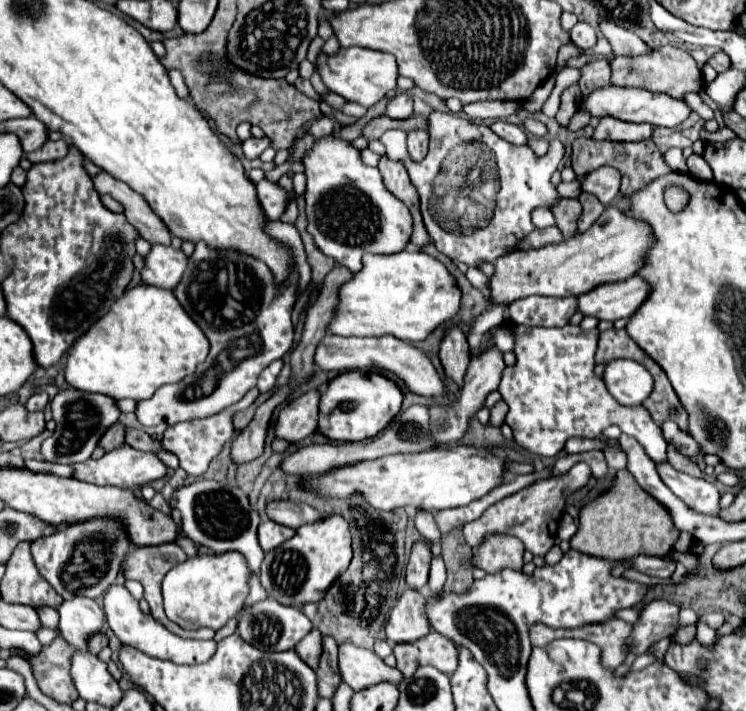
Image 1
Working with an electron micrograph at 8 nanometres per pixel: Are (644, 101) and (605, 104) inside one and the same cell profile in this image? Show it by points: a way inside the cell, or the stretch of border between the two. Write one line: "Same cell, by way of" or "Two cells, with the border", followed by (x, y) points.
Same cell, by way of (616, 101)

